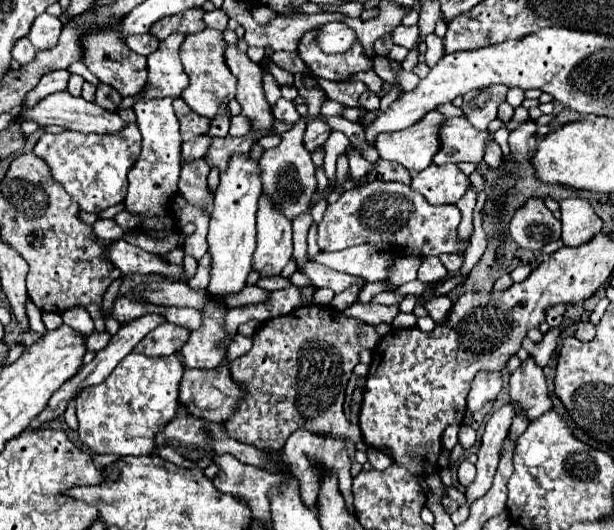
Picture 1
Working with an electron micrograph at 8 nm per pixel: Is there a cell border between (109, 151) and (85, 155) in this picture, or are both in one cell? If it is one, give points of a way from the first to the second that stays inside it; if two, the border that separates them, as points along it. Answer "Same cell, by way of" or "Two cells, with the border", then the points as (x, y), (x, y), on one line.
Same cell, by way of (107, 157)

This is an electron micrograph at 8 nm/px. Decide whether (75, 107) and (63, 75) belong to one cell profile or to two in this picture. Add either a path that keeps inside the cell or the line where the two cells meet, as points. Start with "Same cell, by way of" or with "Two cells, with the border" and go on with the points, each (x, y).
Two cells, with the border (21, 110), (33, 108), (33, 106), (36, 106), (49, 94), (67, 90)

